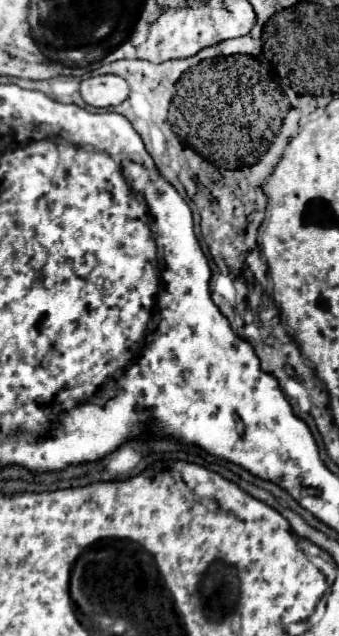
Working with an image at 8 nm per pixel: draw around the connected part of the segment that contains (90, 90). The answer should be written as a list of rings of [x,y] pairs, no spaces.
[[[119,75],[89,77],[81,83],[81,97],[93,107],[115,107],[129,95],[129,85]]]

